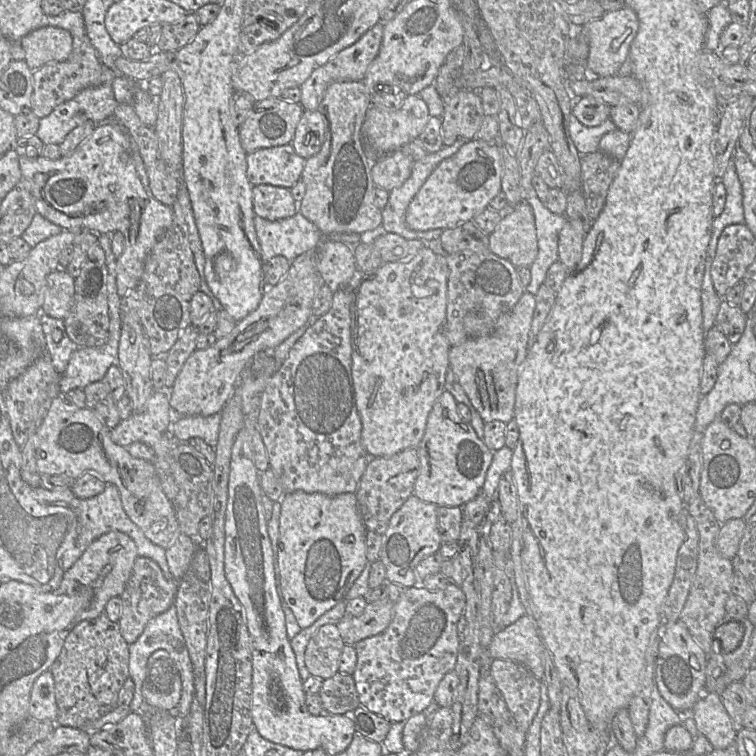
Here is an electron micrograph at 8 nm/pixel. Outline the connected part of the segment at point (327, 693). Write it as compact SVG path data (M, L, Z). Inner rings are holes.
M337 672L333 677L324 679L319 696L327 714L351 714L360 705L354 679L349 674Z

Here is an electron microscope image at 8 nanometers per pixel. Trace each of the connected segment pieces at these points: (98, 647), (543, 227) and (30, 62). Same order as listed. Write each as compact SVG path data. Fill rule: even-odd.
M104 612L94 619L78 623L66 637L59 656L49 668L55 682L58 706L56 725L81 729L118 706L120 690L130 677L129 659L129 644L122 637L118 622L112 622Z
M534 188L529 189L525 201L533 210L538 242L538 255L530 266L531 280L525 291L536 295L545 280L548 269L559 260L559 233L569 221L564 214L554 214L547 209Z
M46 26L36 29L21 40L25 62L33 71L43 65L68 59L73 49L73 38L68 30Z

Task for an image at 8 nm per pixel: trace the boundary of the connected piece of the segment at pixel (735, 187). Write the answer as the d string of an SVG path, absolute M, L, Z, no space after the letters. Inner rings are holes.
M732 162L728 165L722 182L725 185L727 193L726 203L721 215L713 219L713 231L706 259L713 259L715 257L719 238L726 226L745 224L742 186Z

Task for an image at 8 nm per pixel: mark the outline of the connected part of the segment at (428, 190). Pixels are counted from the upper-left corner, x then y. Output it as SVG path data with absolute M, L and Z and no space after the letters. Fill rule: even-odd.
M476 138L469 140L433 170L410 202L406 212L406 224L412 230L427 231L455 228L472 221L501 191L501 176L498 145Z

